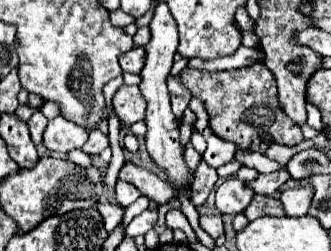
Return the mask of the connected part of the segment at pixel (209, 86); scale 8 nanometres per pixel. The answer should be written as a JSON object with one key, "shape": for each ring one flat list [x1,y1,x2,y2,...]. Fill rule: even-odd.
{"shape":[[262,61,244,69,220,73,186,67,180,77,184,87,206,105,210,127,220,139,234,143,238,149,258,153,264,153,272,143,294,145,294,135,288,135,288,117,276,117,276,79],[264,133,268,141,262,139]]}

